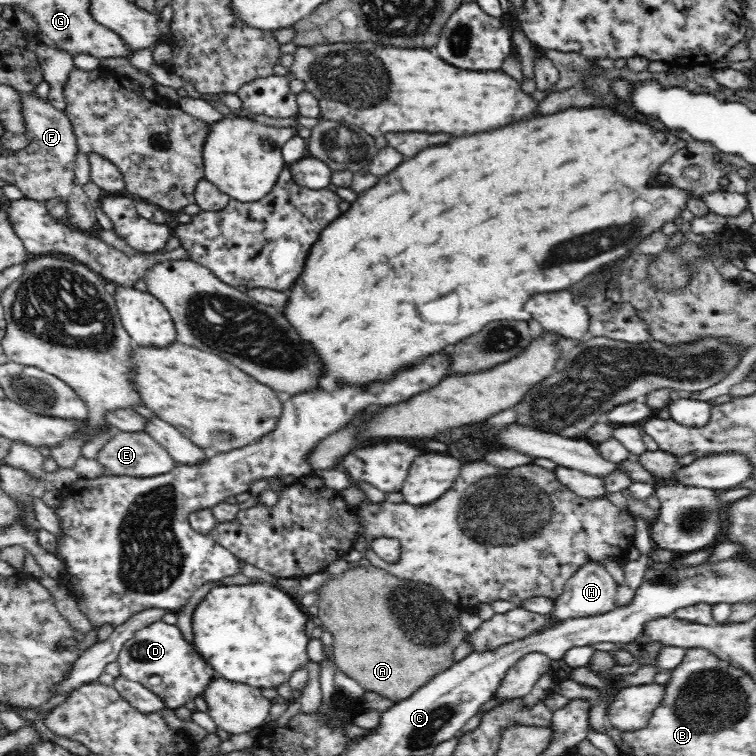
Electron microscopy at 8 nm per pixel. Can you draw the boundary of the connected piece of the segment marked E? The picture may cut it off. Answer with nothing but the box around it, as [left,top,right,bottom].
[95,431,175,477]

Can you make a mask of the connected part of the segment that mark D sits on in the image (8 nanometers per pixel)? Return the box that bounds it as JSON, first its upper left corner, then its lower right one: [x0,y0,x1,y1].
[117,621,211,709]

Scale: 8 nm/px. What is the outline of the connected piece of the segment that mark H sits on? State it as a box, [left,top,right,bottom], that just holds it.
[533,561,618,634]

